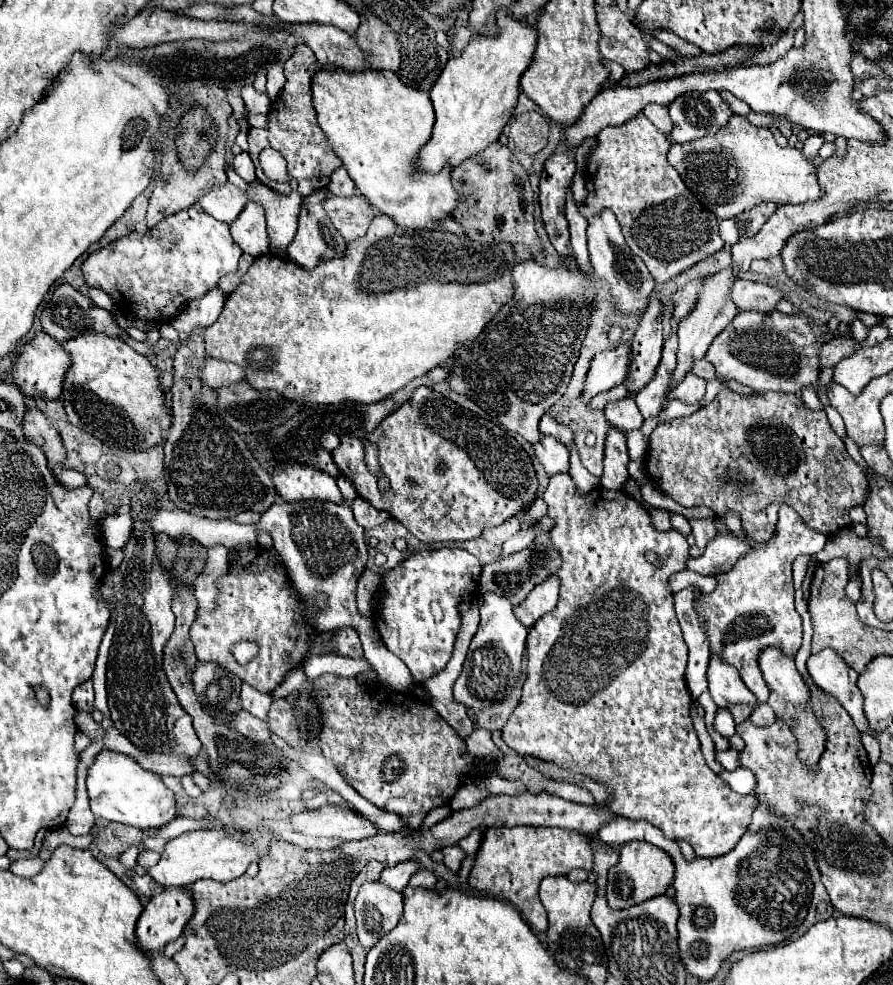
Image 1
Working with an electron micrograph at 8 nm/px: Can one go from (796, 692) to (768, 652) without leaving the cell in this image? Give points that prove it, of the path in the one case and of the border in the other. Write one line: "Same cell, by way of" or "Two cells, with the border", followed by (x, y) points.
Same cell, by way of (781, 673)

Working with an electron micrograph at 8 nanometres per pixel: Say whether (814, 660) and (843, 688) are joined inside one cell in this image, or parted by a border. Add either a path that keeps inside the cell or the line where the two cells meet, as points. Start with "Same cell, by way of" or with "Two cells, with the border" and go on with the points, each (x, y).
Same cell, by way of (824, 676)

